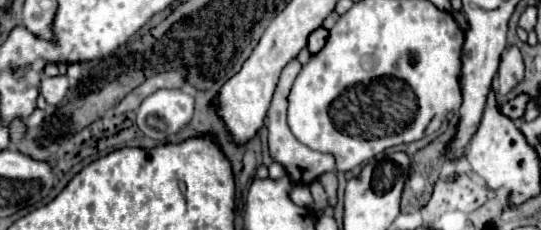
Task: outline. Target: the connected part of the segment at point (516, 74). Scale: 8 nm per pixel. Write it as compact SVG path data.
M515 44L507 46L507 50L501 56L501 64L497 70L497 80L499 80L499 92L507 94L515 82L523 78L523 58L521 52Z

